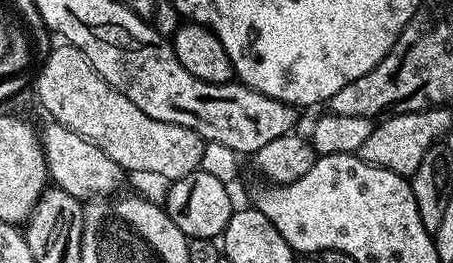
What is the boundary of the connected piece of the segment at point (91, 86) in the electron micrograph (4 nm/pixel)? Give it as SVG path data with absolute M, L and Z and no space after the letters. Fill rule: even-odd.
M59 44L44 60L35 90L54 121L101 148L124 172L136 170L139 174L160 174L166 180L174 180L204 165L205 143L197 132L145 116L133 100L114 90L75 46Z

